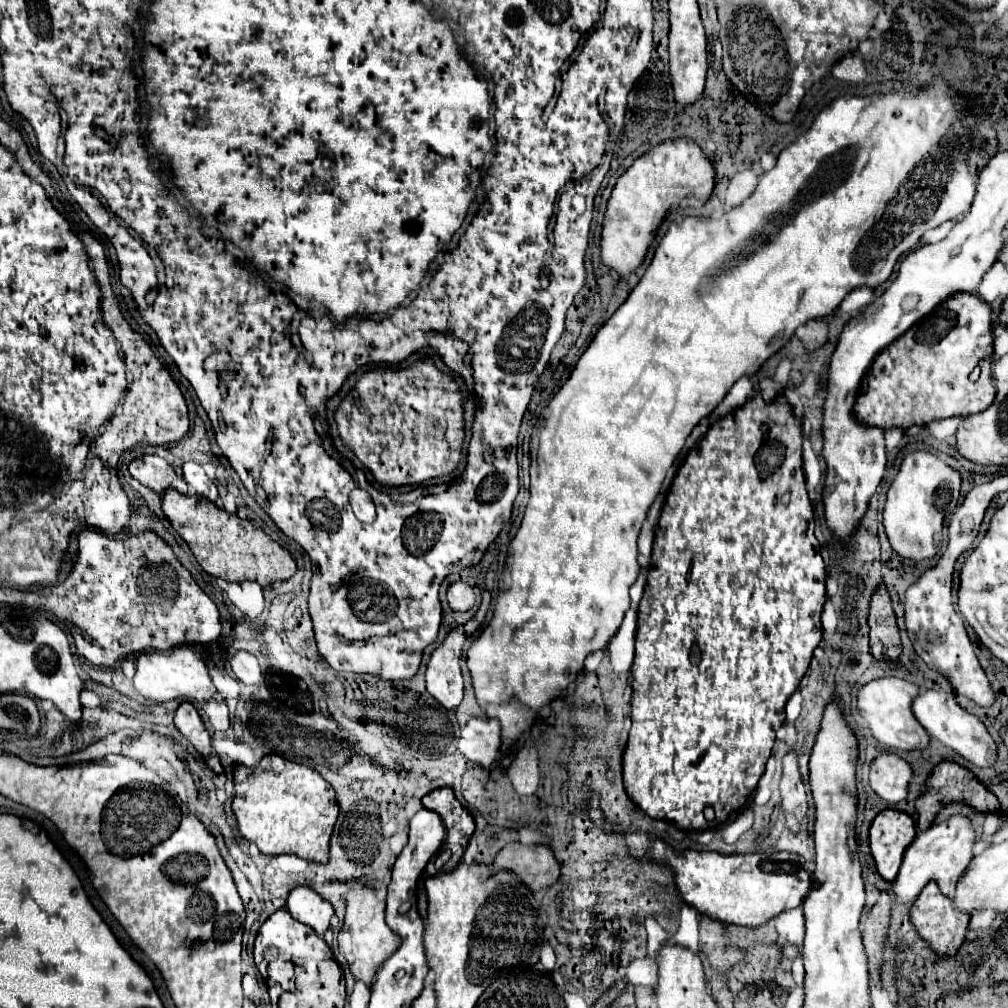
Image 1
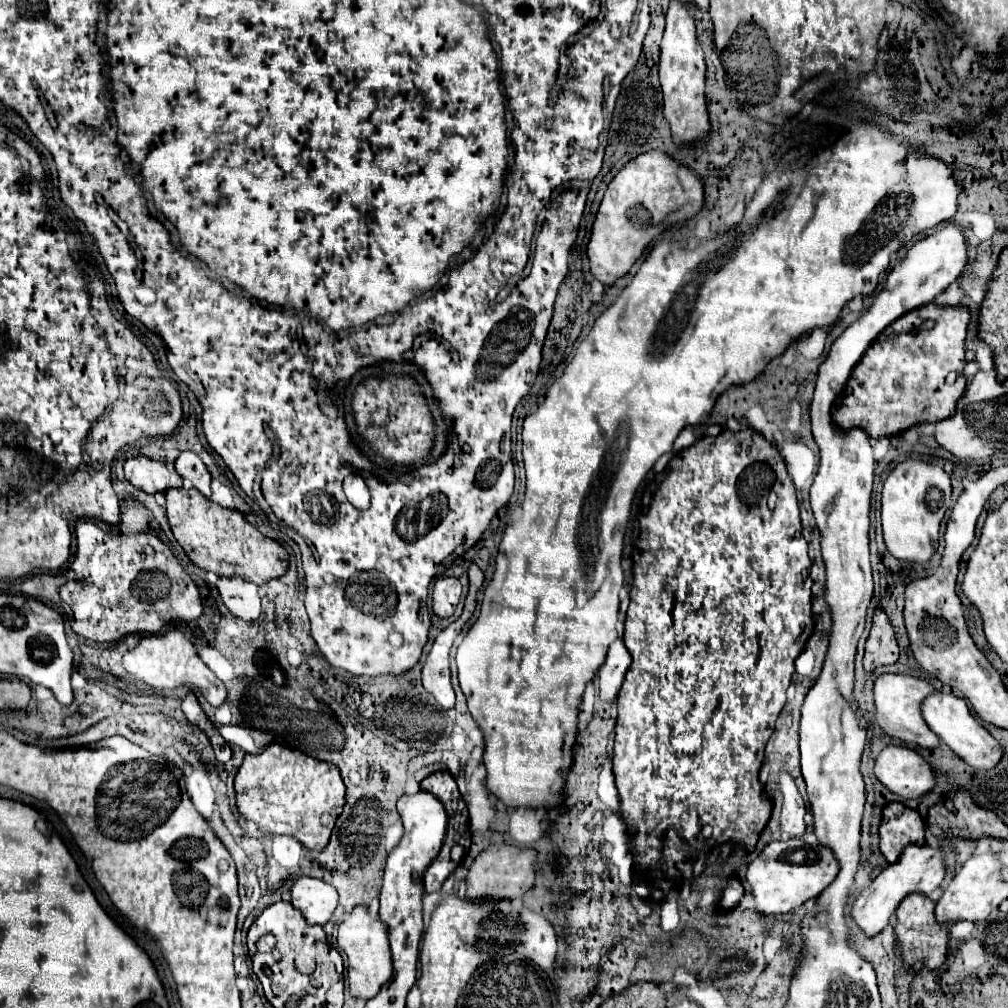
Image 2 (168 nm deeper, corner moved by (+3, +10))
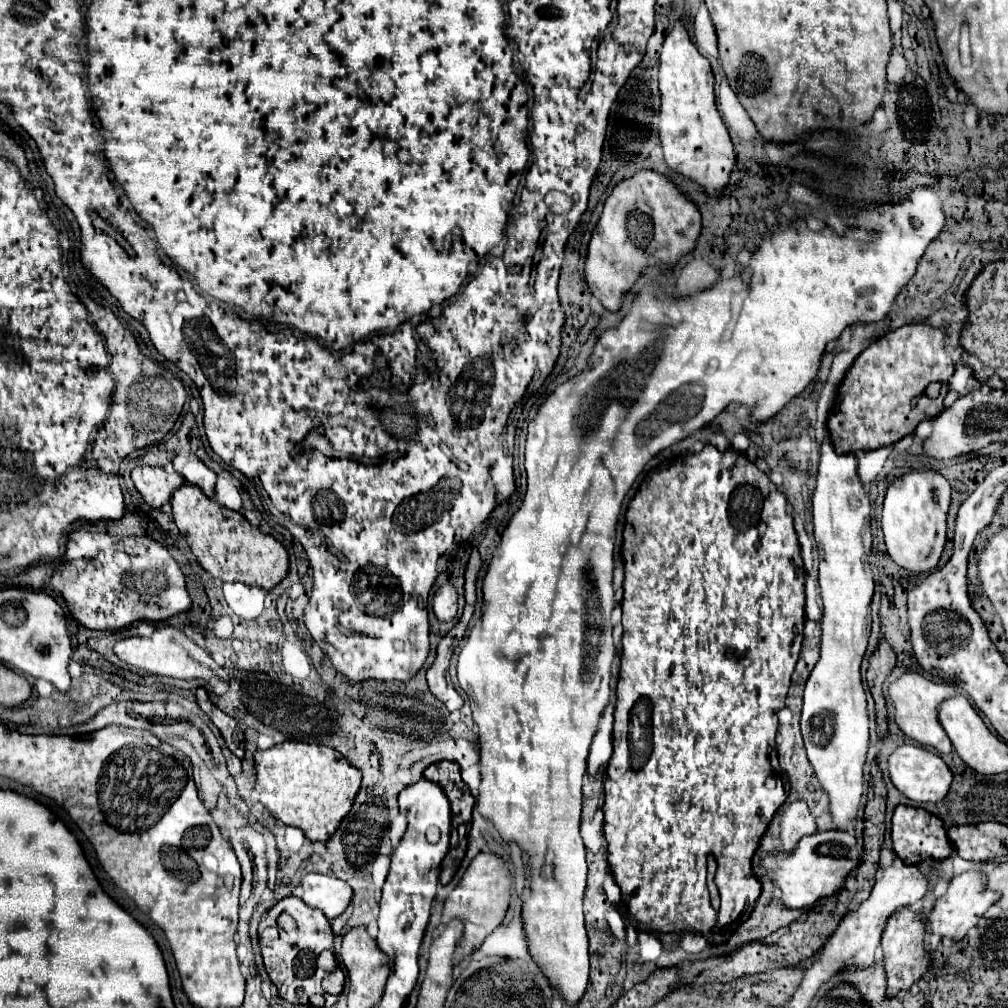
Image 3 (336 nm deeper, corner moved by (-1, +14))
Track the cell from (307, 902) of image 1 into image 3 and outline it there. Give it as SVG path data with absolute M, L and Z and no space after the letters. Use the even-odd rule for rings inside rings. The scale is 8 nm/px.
M307 874L301 882L303 902L321 910L329 920L341 916L353 898L353 890L339 878L325 874Z

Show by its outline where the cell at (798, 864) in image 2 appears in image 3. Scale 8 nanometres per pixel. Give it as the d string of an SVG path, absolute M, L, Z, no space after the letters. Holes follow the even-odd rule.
M829 830L829 832L817 832L811 836L801 838L797 848L791 856L785 856L783 860L767 860L765 866L769 874L773 876L775 886L783 892L781 900L787 908L807 908L815 902L833 896L843 888L845 878L859 866L861 854L857 850L857 842L853 836L841 830Z

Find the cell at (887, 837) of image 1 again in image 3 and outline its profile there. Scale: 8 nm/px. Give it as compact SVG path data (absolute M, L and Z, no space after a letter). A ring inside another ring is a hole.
M899 804L893 814L893 848L895 854L903 858L907 864L921 864L927 858L945 860L953 854L953 844L947 836L943 822L937 816L931 816L923 808L913 808L903 804Z

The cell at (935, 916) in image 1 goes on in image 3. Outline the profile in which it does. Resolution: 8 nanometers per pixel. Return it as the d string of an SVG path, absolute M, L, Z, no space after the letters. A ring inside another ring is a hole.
M901 908L891 916L885 924L885 930L881 934L881 948L883 948L883 968L887 978L887 998L895 998L899 992L907 992L921 976L927 972L929 962L925 960L925 922L921 920L919 912L913 912L911 908Z

